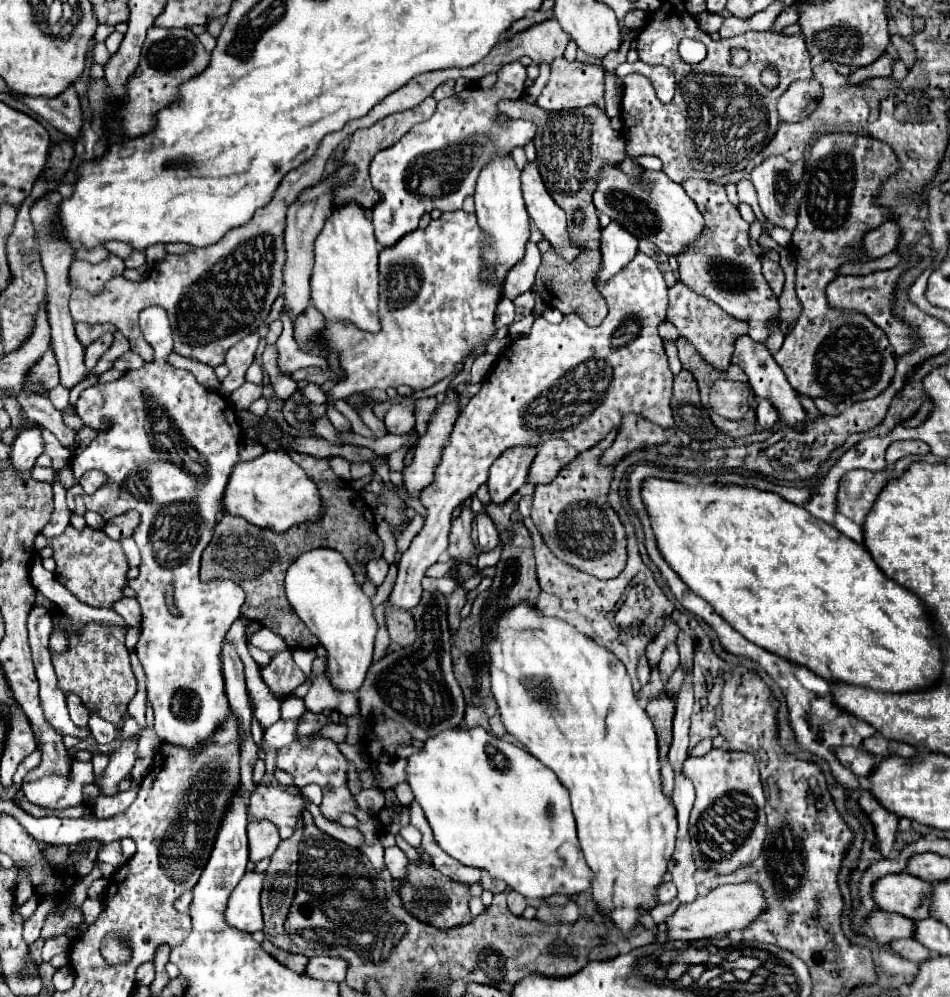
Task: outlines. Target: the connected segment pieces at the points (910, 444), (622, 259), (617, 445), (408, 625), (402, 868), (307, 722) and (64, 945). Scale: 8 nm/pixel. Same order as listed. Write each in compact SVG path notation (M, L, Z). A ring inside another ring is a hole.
M897 441L887 449L887 463L893 465L895 461L907 457L907 455L927 455L929 447L921 441Z
M611 221L601 231L601 253L603 253L603 267L595 283L607 281L637 255L637 239L629 231L621 229L621 225Z
M627 413L627 417L621 423L619 435L615 439L615 443L605 451L605 463L613 463L621 457L625 457L627 453L647 447L647 445L661 445L671 441L675 435L675 429L663 429L655 423L649 423L645 417L635 415L635 413Z
M385 603L385 621L387 621L389 637L393 643L397 643L399 647L413 645L417 631L415 631L415 621L413 621L411 613L393 609L389 603Z
M395 845L395 847L389 847L385 849L385 863L387 863L387 869L391 871L391 877L395 879L397 885L403 885L407 881L407 857L405 853Z
M305 711L300 717L300 722L297 727L297 738L308 736L311 733L315 733L315 731L319 731L319 729L323 729L327 723L329 723L329 717L327 717L327 715Z
M65 934L59 937L49 939L45 942L42 949L42 960L50 962L51 958L56 954L67 952L69 949L68 938Z

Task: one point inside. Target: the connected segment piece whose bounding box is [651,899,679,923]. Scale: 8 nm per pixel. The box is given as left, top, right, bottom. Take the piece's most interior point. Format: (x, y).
(661, 912)

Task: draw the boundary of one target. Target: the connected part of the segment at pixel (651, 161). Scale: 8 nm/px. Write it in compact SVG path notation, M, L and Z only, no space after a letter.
M642 155L634 160L635 163L640 164L645 169L660 171L662 170L662 162L659 158L650 155Z

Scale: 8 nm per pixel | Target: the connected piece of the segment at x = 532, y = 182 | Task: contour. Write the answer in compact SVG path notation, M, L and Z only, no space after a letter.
M527 163L521 175L521 183L523 183L523 197L529 217L533 219L537 229L565 261L577 259L577 255L583 253L583 245L571 241L567 233L565 211L553 203L535 163Z

